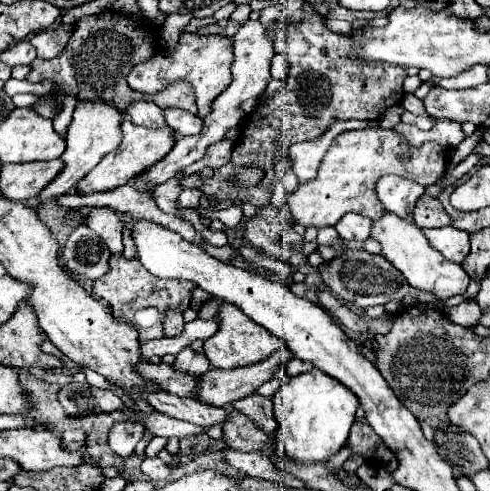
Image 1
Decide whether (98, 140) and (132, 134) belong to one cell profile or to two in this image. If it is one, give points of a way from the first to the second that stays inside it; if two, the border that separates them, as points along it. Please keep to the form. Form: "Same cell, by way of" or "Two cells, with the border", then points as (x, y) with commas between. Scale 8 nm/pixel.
Two cells, with the border (75, 190), (79, 180), (87, 176), (93, 170), (92, 167), (97, 166), (109, 152), (118, 148), (122, 140), (120, 125), (125, 118)

